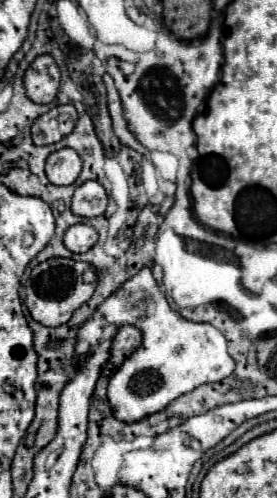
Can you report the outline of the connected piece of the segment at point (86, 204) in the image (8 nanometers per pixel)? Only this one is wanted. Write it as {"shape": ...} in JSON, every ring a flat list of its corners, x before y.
{"shape":[[85,181,79,185,71,199,71,211,81,217,99,217,107,209,107,193,99,181]]}

